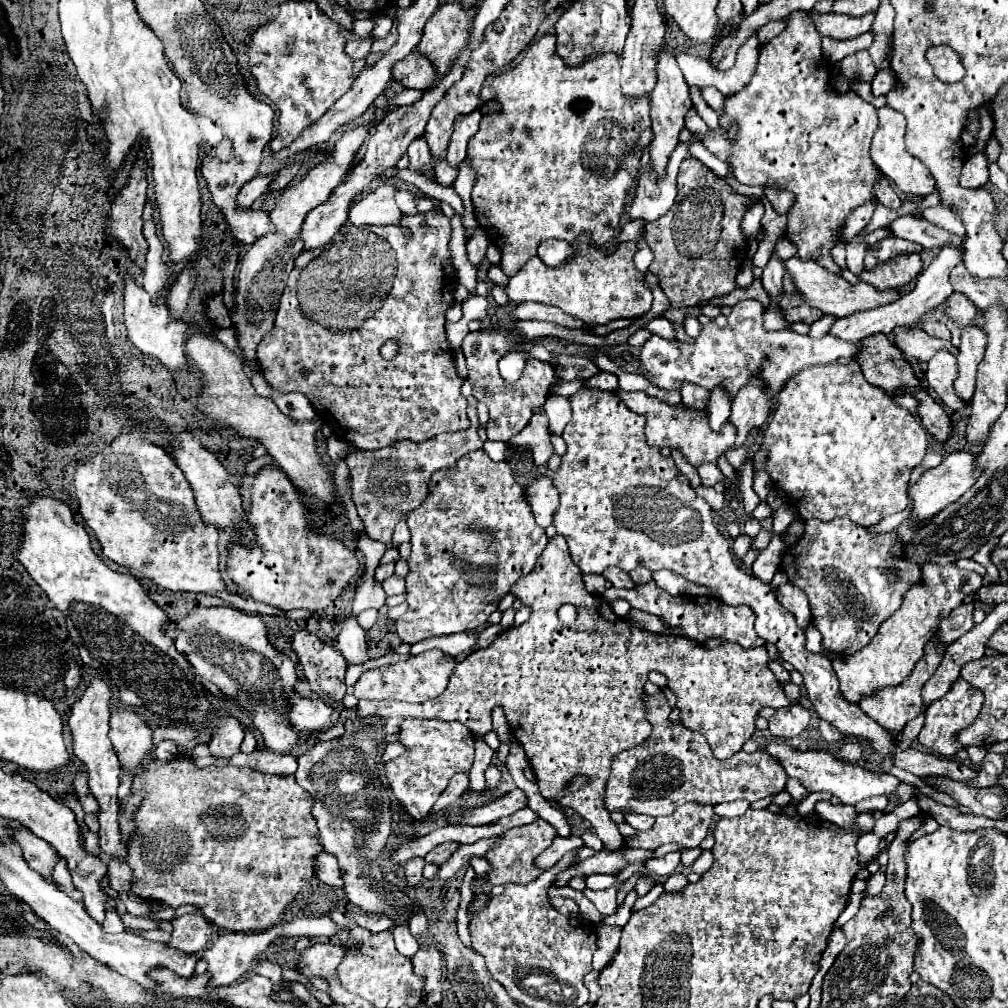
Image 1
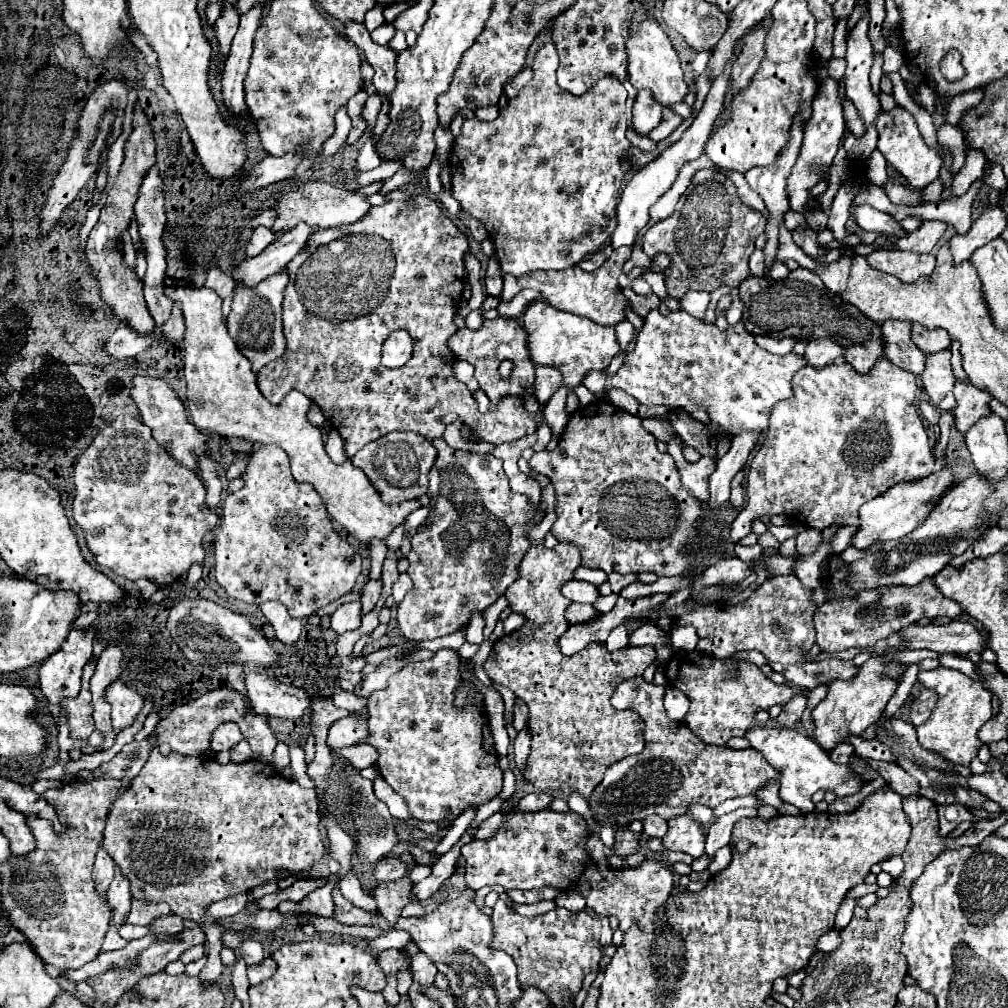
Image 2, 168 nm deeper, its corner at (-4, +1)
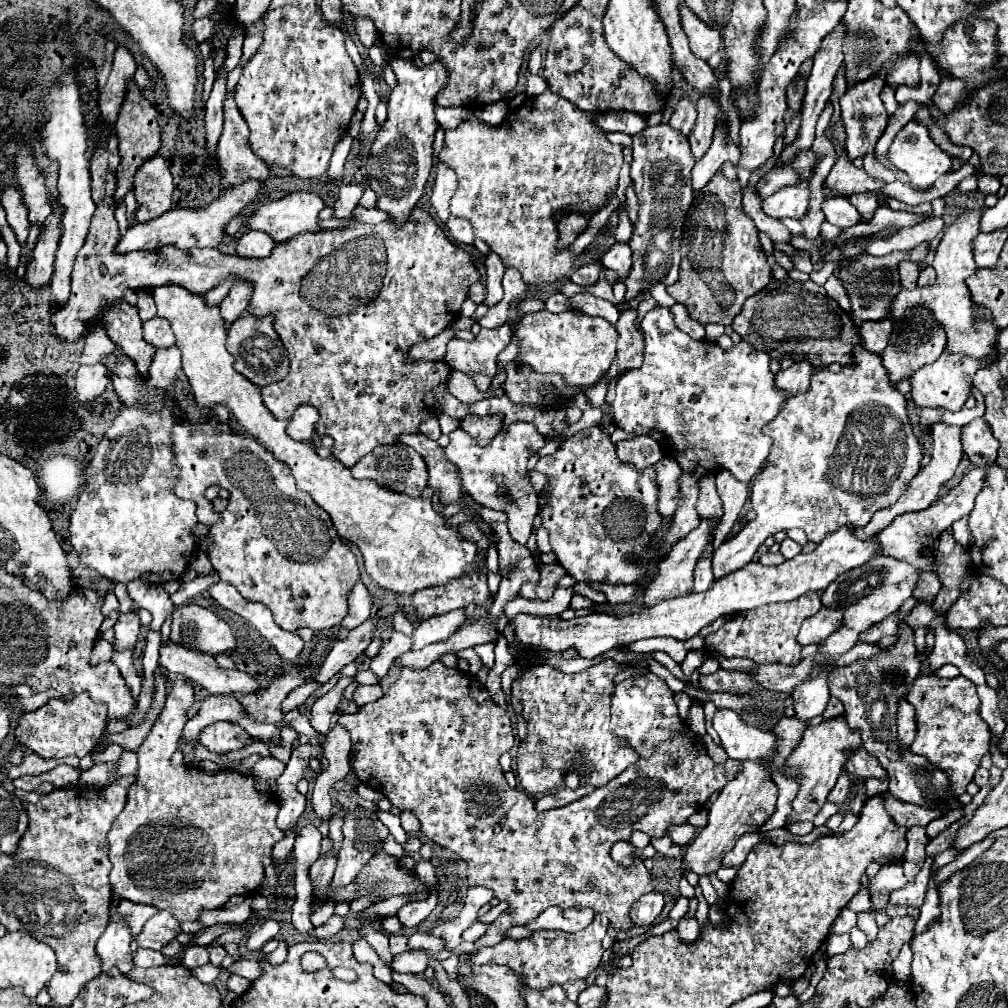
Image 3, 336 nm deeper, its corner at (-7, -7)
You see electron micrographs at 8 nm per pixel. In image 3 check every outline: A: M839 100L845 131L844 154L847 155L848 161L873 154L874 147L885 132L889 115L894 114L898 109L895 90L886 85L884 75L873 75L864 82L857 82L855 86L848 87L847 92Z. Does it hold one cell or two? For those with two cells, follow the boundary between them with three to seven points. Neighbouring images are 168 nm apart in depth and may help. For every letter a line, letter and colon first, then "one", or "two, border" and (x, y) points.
A: two, border (885, 84), (881, 89), (880, 99), (888, 115)

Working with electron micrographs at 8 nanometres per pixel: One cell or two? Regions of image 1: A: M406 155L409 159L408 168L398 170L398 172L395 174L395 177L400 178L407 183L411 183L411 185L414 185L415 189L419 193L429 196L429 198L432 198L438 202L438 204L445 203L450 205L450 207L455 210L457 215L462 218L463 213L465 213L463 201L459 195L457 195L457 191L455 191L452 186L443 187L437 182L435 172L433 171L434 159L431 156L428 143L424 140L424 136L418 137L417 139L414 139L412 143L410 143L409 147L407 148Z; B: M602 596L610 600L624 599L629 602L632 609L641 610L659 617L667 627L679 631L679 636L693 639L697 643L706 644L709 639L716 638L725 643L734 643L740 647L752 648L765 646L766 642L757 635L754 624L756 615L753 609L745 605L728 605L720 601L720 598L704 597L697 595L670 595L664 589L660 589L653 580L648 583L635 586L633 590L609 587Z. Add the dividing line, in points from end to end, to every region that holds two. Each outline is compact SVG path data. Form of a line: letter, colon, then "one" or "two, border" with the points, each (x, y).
A: two, border (408, 168), (415, 170), (432, 181), (436, 181)
B: one

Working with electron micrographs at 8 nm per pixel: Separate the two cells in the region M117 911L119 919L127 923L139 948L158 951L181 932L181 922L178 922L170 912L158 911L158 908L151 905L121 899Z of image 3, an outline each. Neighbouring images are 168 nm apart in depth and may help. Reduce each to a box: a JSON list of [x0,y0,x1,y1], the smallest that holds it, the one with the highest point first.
[[117,899,158,937],[134,910,181,951]]

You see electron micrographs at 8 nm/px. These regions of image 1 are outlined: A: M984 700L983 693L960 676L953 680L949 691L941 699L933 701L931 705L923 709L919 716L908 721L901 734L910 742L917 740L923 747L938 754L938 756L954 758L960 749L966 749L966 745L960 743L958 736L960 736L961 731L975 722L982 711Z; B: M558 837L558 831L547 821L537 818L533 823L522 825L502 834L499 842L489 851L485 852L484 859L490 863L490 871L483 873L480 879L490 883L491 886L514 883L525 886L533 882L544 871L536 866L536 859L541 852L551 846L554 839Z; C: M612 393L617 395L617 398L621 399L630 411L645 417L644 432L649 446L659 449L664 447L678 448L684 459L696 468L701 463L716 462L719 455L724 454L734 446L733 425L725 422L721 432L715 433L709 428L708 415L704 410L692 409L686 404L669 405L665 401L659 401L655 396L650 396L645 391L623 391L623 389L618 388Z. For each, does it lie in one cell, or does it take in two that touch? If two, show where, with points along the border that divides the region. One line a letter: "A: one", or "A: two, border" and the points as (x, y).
A: two, border (924, 711), (924, 720), (916, 739)
B: one
C: one

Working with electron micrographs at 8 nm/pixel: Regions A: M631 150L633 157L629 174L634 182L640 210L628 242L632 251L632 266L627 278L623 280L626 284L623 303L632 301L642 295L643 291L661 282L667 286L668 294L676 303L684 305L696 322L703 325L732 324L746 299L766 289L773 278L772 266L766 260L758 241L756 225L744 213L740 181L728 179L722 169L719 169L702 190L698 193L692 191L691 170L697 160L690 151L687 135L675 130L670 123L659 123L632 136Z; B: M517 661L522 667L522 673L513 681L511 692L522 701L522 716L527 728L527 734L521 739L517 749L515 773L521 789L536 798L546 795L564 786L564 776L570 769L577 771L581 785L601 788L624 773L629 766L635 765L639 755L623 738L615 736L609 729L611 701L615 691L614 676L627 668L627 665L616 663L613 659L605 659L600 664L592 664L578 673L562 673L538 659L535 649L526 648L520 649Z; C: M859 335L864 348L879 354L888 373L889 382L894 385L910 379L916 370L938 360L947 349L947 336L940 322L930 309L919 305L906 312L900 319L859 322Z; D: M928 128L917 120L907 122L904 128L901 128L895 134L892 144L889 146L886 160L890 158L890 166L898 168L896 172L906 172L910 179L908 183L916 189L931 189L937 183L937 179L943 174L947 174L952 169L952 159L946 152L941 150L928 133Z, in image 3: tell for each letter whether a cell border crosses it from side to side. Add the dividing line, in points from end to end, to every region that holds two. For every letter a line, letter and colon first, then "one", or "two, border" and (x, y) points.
A: two, border (695, 193), (685, 213), (685, 221), (681, 230), (678, 277), (672, 284), (667, 286)
B: one
C: two, border (892, 319), (889, 340), (879, 353)
D: one

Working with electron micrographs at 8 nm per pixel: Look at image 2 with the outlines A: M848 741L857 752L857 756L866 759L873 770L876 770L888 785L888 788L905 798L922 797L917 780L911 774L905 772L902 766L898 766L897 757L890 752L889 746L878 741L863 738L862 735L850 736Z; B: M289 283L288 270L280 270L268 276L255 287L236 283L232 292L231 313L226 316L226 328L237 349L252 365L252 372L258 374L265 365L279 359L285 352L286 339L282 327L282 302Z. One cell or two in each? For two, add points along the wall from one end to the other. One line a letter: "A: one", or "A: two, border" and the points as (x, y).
A: two, border (867, 761), (875, 759), (895, 763)
B: one

